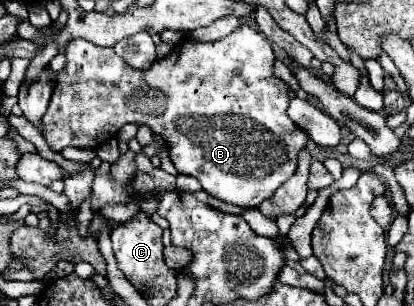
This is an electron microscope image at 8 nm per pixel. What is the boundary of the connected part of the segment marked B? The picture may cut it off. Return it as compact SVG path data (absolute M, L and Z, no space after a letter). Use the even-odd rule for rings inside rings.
M242 23L228 37L212 43L182 39L170 55L154 61L146 71L132 69L112 47L98 47L86 39L74 39L66 47L66 69L58 73L56 89L42 117L42 135L50 149L58 153L64 147L98 149L122 125L144 123L168 141L168 155L178 173L196 177L204 191L220 201L258 207L296 173L298 153L308 143L308 135L286 115L288 103L288 85L274 77L272 43L248 23Z

